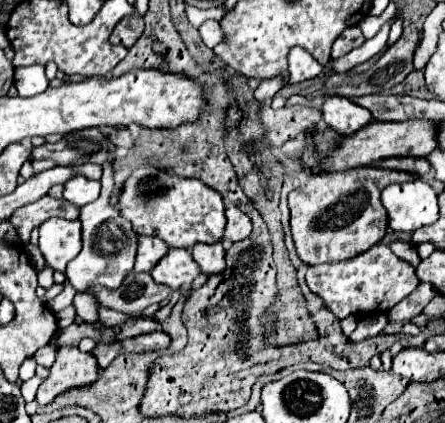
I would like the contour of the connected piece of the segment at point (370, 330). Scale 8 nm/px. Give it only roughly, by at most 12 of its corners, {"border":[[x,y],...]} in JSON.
{"border":[[375,314],[361,320],[349,336],[353,344],[379,336],[387,326],[387,316]]}

